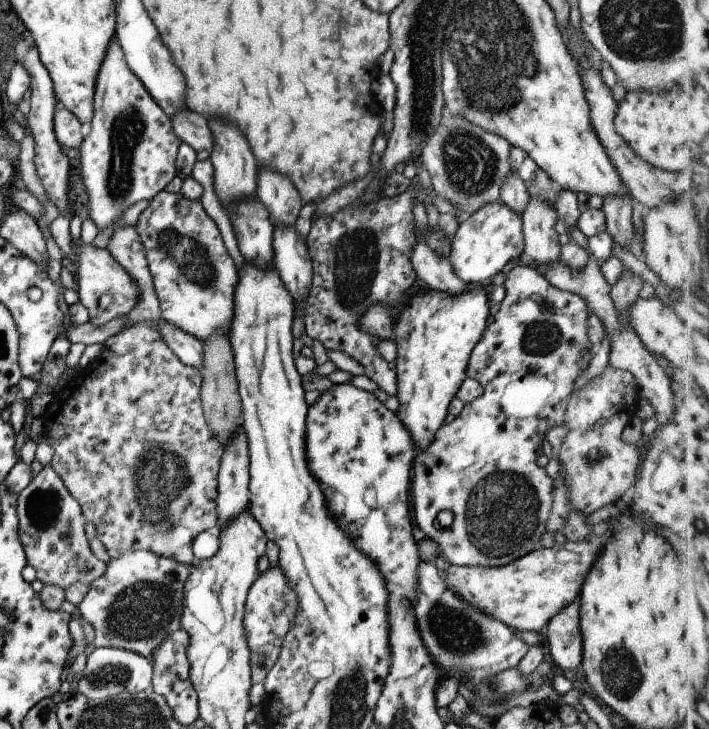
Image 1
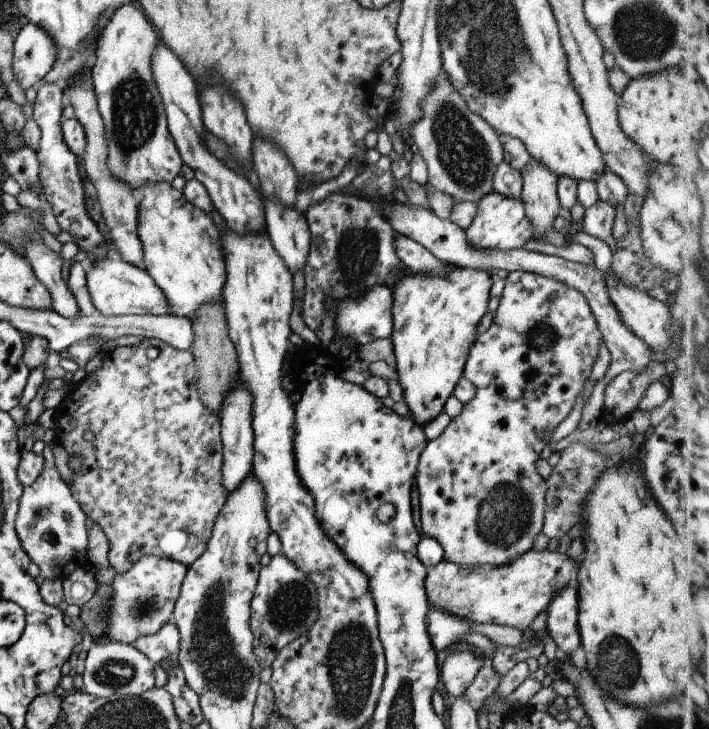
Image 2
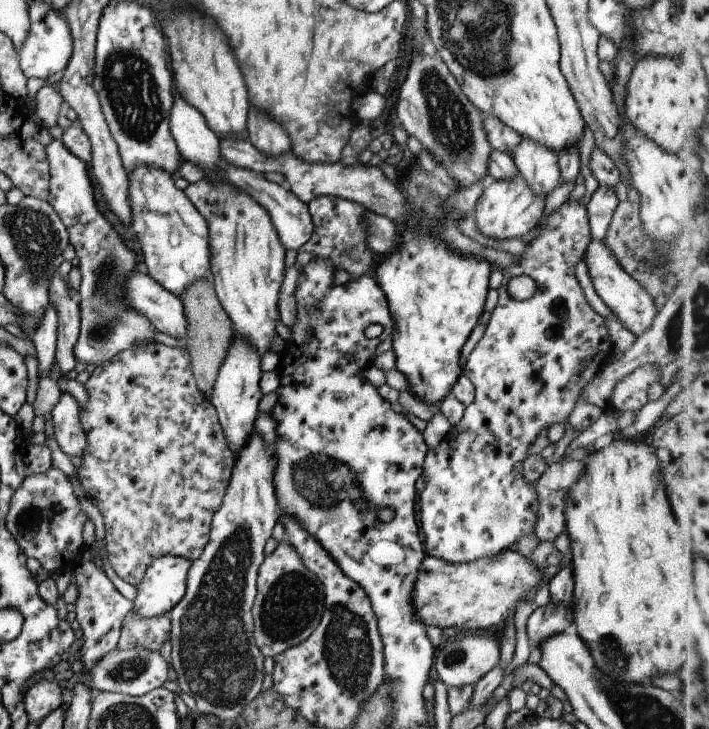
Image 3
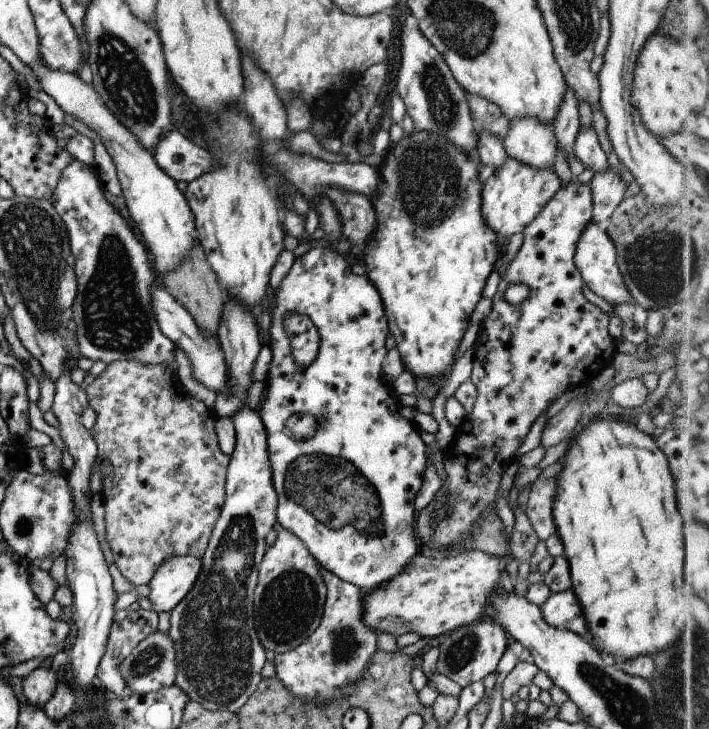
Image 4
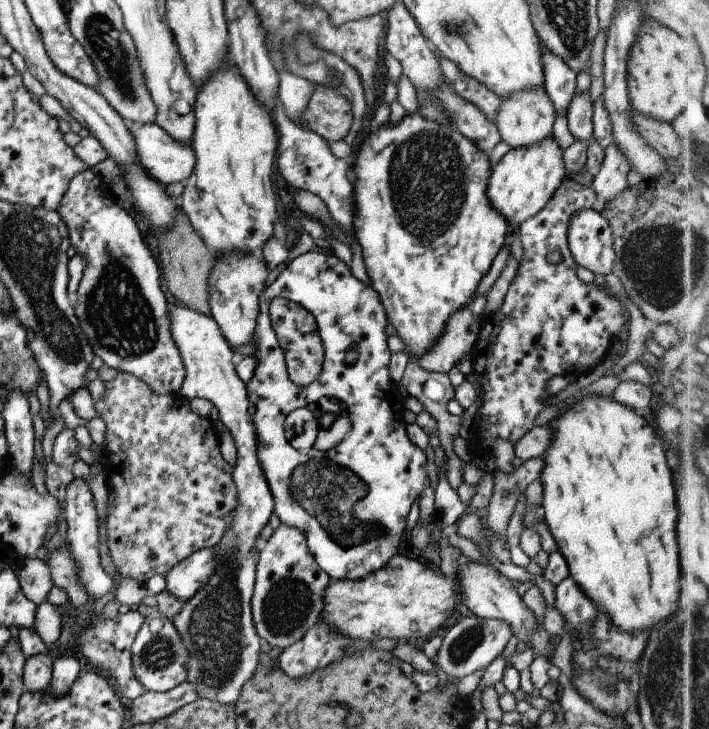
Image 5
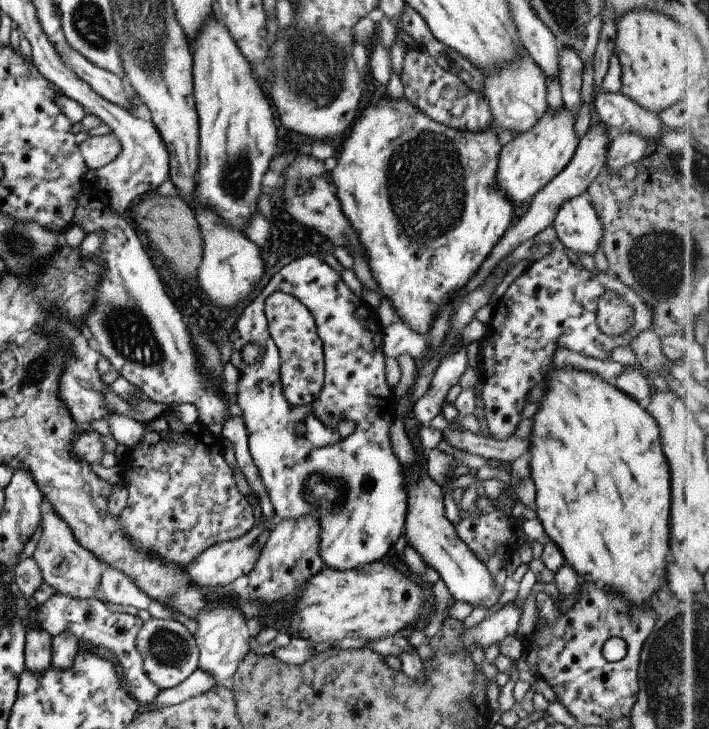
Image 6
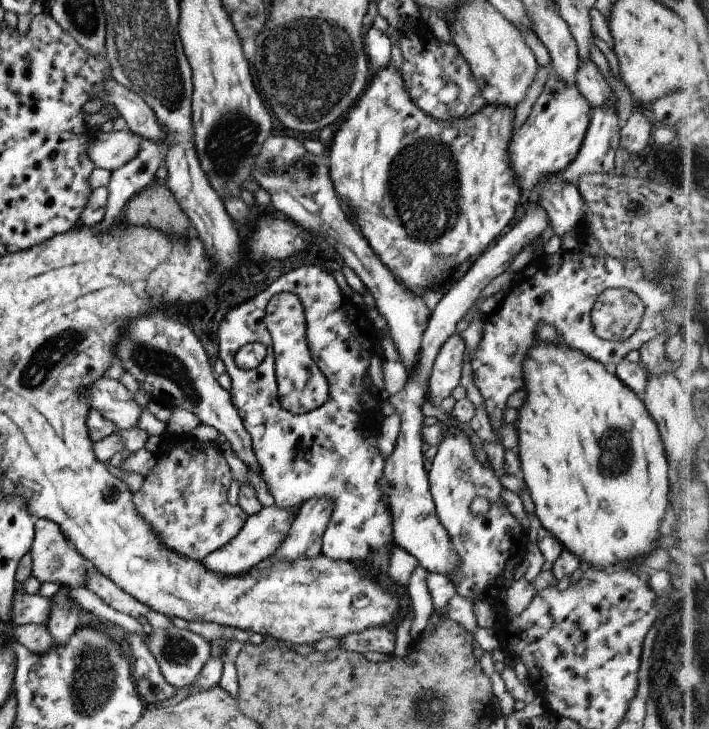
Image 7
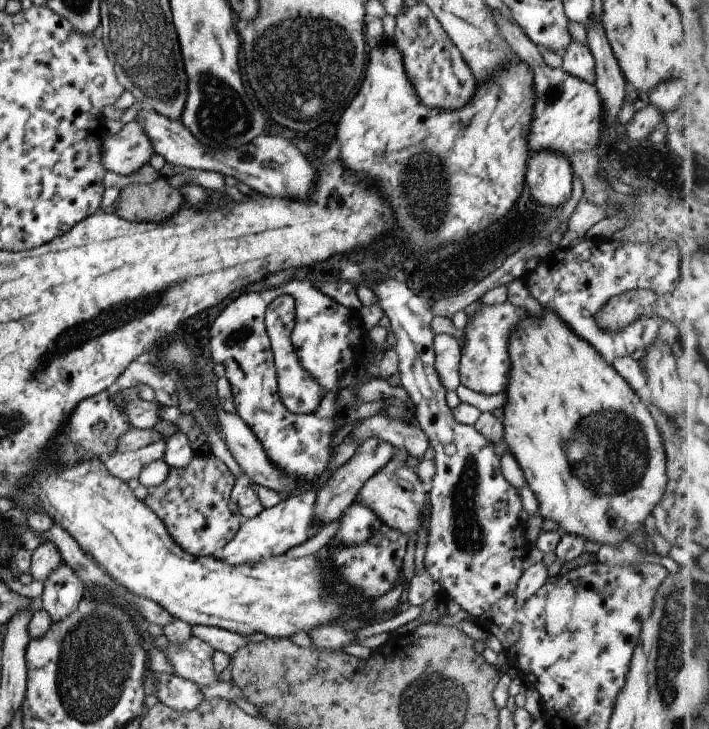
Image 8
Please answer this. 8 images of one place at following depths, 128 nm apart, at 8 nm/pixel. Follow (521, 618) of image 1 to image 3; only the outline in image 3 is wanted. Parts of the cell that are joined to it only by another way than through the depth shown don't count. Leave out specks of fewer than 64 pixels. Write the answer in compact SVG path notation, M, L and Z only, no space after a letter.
M506 548L495 556L484 556L478 560L456 564L426 554L420 564L420 572L416 576L412 592L416 618L424 626L435 626L441 630L459 627L463 628L464 632L475 632L490 626L500 626L508 620L508 616L514 614L516 606L526 600L527 592L534 592L538 588L540 580L542 580L542 569L536 568L529 558L524 558L513 548Z

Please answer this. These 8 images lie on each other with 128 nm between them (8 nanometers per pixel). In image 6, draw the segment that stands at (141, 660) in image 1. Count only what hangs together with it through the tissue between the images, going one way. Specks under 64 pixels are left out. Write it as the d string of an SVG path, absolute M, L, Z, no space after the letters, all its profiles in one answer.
M151 618L143 622L136 638L136 648L144 658L144 670L148 678L164 690L182 684L199 668L199 650L194 636L179 621Z

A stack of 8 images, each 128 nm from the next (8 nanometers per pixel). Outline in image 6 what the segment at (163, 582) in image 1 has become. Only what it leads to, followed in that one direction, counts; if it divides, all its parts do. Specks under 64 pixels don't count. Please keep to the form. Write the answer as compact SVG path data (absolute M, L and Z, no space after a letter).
M264 518L258 519L256 524L252 526L252 530L243 534L240 538L230 540L230 542L221 542L211 546L208 550L204 550L200 556L196 556L190 564L184 567L184 572L188 574L192 584L196 584L198 588L206 591L216 587L224 587L234 582L236 578L245 576L254 568L256 561L260 558L260 552L262 552L264 544L268 542L274 523L275 521L269 521Z

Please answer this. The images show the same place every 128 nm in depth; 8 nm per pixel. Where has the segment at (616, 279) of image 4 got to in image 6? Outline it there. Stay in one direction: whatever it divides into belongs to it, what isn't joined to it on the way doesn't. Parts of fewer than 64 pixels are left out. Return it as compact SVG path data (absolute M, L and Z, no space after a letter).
M584 194L564 201L552 225L565 248L594 256L601 249L604 237L600 217L597 204Z

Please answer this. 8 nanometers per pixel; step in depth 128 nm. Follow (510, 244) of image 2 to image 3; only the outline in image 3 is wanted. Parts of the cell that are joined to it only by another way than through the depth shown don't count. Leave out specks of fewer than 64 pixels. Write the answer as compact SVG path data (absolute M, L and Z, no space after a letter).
M520 174L512 180L489 180L483 188L482 195L478 198L475 211L476 226L478 230L492 238L492 240L510 240L530 232L543 218L546 198L536 196L532 188Z

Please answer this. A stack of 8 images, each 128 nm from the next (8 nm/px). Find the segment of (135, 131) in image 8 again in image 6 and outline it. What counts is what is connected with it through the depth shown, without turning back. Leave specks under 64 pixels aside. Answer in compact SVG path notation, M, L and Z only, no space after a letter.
M99 135L88 137L80 144L80 152L89 169L104 168L114 162L120 154L121 148L116 135Z

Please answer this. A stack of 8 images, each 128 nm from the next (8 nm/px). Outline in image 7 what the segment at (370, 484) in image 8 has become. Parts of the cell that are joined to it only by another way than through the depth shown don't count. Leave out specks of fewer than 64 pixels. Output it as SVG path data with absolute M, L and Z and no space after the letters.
M535 197L535 203L528 208L528 212L516 223L516 226L503 233L494 244L490 245L488 250L473 263L463 278L459 282L451 284L452 290L440 298L431 314L422 342L420 342L422 346L420 346L418 362L412 370L412 376L408 378L406 386L398 394L388 395L387 400L400 416L401 429L393 452L385 458L384 472L382 472L382 478L378 484L384 490L384 494L388 496L388 508L392 512L393 544L412 554L418 560L419 565L428 572L439 572L450 578L458 572L458 568L462 564L456 550L452 548L452 542L450 542L446 528L438 520L436 505L430 490L429 475L424 470L426 458L422 452L422 444L424 443L422 428L425 427L422 404L428 400L428 383L434 360L442 348L442 344L456 332L458 322L466 316L466 312L477 301L482 288L486 288L496 276L510 270L512 260L528 244L536 240L548 228L548 224L551 224L549 216L544 208L537 203Z

